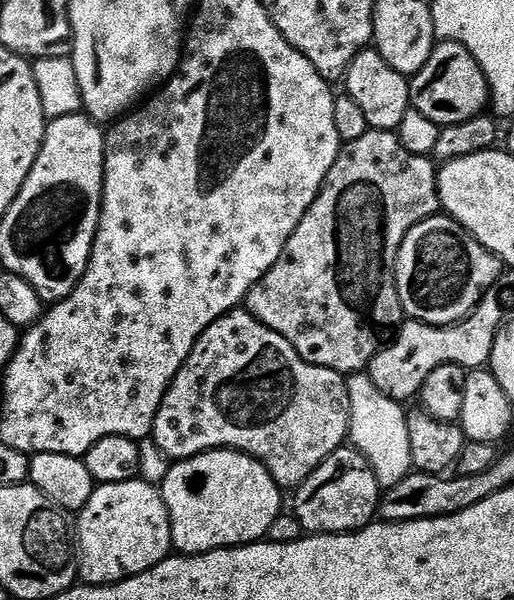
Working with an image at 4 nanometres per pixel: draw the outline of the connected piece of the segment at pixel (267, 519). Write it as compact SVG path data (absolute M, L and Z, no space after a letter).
M211 449L209 453L199 453L197 457L186 457L171 467L173 469L165 475L164 485L161 484L159 490L172 524L172 544L181 554L195 555L253 544L267 538L270 523L281 515L280 486L269 475L263 462L255 461L247 453L238 453L234 449Z

